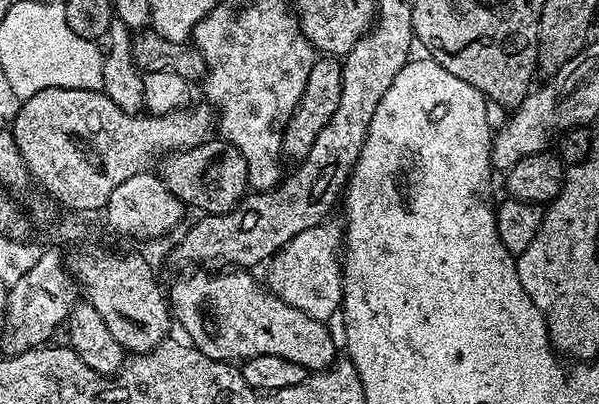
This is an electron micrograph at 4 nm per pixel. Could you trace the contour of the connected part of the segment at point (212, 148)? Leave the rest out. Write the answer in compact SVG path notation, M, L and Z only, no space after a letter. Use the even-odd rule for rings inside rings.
M208 140L188 150L177 150L161 158L163 182L182 200L184 207L191 206L203 214L224 214L238 206L248 193L245 158L233 144L222 140Z

